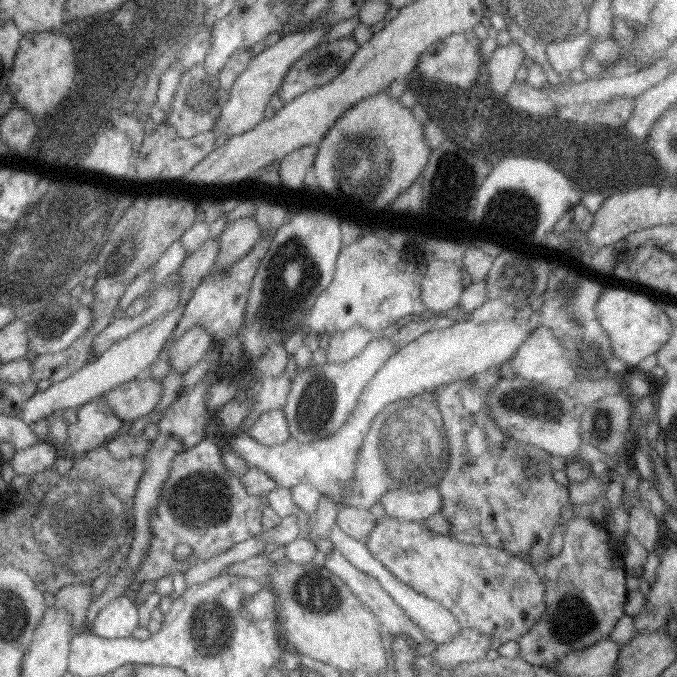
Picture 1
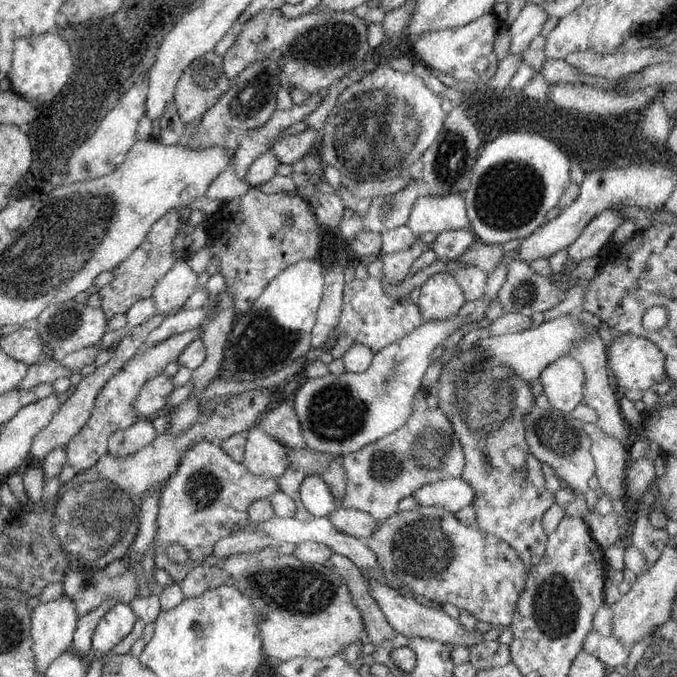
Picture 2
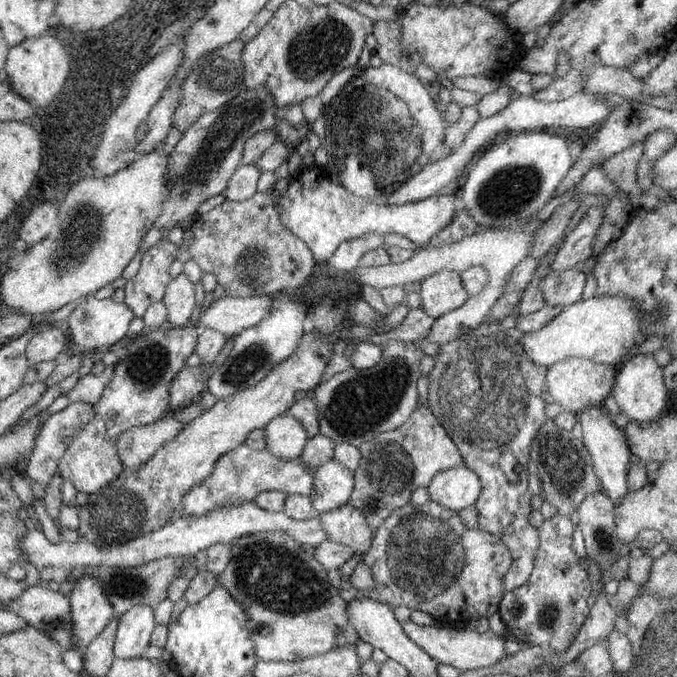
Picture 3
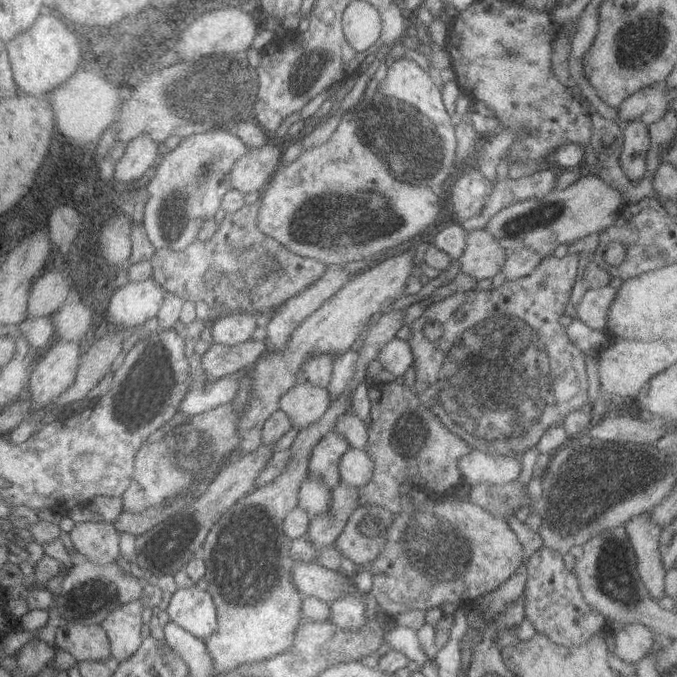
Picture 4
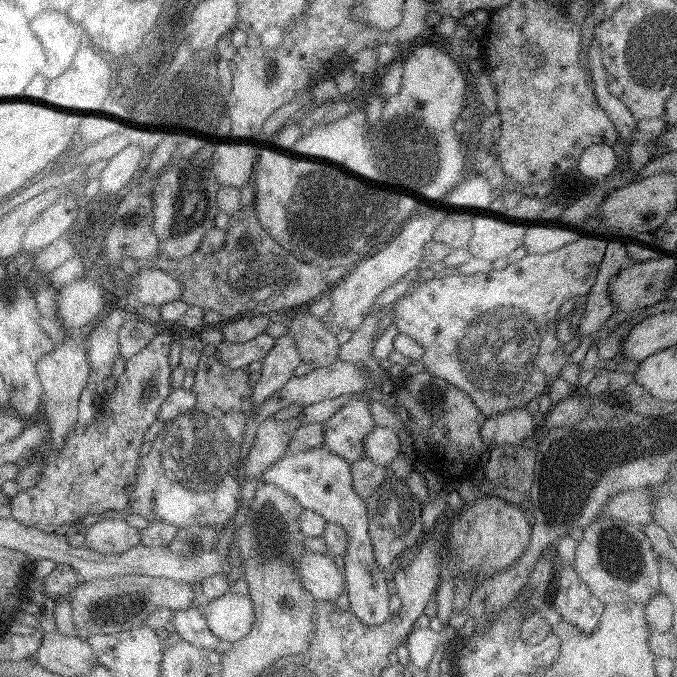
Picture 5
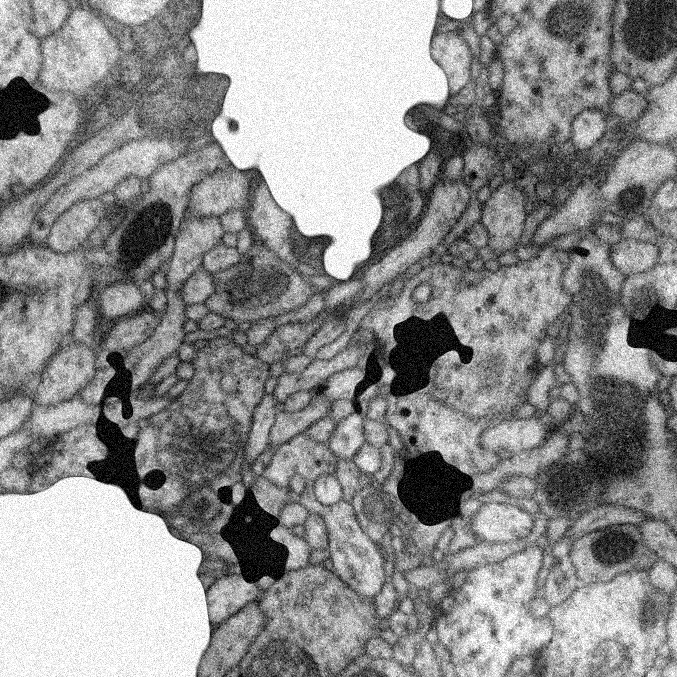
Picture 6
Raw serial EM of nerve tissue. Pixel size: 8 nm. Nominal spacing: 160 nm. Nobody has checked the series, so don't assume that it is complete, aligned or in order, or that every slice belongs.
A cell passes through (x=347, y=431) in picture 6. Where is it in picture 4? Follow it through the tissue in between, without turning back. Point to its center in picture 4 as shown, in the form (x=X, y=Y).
(x=324, y=462)

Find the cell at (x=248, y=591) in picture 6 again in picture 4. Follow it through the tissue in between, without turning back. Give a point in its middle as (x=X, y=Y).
(x=192, y=609)

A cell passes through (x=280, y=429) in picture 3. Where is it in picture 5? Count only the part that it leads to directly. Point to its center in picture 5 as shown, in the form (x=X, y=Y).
(x=342, y=378)

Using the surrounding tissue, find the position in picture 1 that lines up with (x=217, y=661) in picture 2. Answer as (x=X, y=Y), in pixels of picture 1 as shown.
(x=227, y=654)

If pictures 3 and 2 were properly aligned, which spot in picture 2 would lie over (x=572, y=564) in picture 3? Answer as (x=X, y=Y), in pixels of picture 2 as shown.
(x=583, y=557)

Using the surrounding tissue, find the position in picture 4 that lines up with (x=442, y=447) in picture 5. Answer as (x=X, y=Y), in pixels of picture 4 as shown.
(x=428, y=470)

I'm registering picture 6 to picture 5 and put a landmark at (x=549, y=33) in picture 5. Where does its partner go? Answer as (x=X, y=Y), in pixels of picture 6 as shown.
(x=543, y=10)

